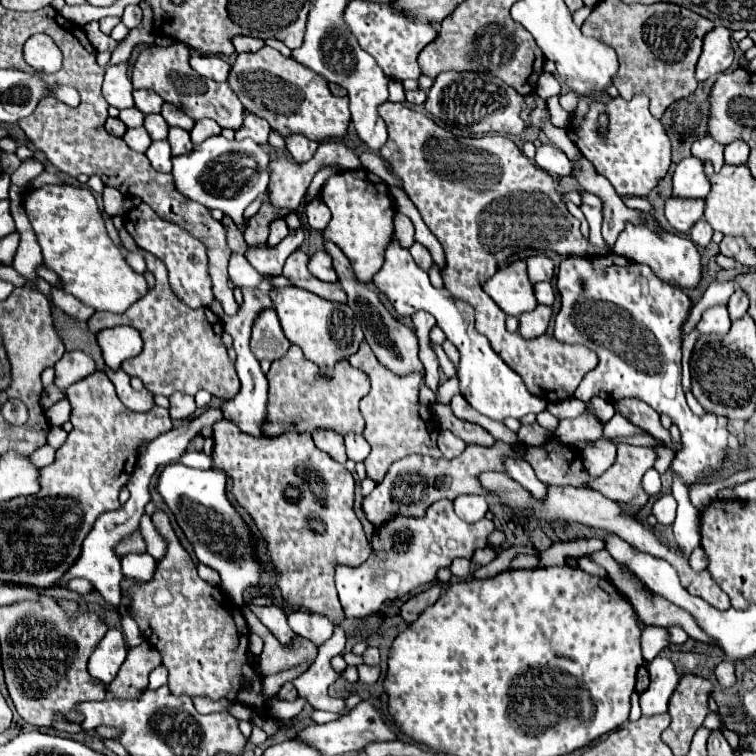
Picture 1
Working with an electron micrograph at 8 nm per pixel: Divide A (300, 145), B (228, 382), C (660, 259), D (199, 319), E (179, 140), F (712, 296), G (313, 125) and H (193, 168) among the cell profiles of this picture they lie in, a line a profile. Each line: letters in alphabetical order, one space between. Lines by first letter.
A
B D
C
E
F
G
H

